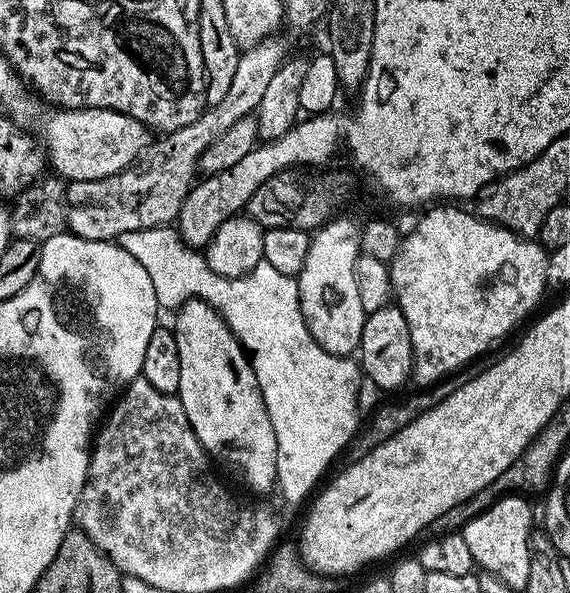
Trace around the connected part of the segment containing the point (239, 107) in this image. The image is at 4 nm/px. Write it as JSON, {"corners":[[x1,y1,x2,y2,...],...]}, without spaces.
{"corners":[[267,37,254,47,243,50,226,96,219,103,208,105,194,123,156,139,160,141,153,140,131,167,106,179,67,182,64,190,67,232,82,239,116,241,126,235,126,231,172,225,179,218,182,203,197,180,202,151,206,151,218,135,226,135,238,119,253,116,259,110,262,94,269,89,274,71,278,71,288,53,279,37]]}

